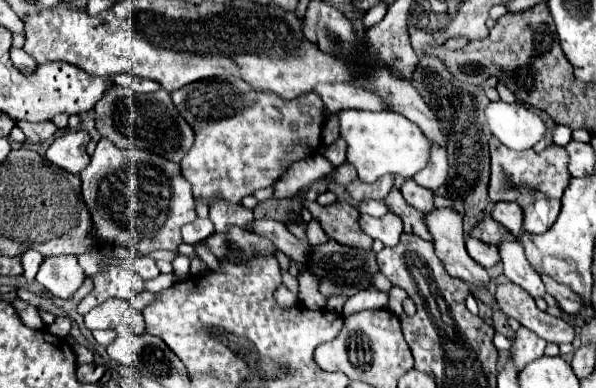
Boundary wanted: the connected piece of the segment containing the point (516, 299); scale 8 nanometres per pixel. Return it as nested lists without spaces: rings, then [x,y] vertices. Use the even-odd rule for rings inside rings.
[[[513,282],[499,284],[495,292],[495,300],[509,318],[515,318],[517,322],[533,330],[543,340],[555,342],[555,344],[573,342],[575,328],[567,324],[563,318],[555,318],[547,312],[541,312],[535,306],[535,300],[517,284]]]

